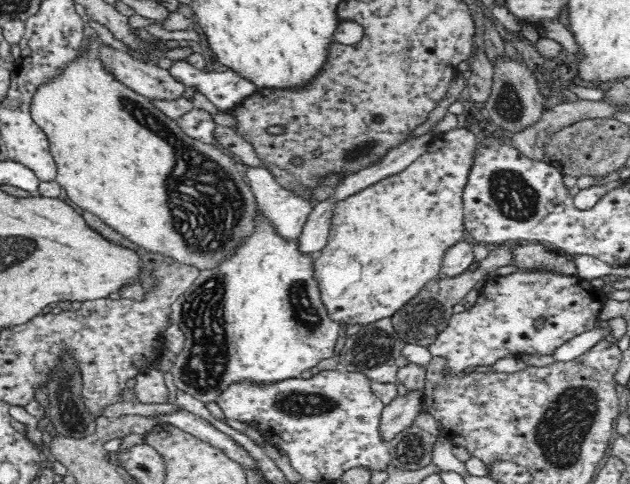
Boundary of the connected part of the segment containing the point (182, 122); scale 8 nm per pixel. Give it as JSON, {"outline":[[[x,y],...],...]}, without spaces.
{"outline":[[[191,109],[177,119],[177,124],[188,137],[214,147],[221,145],[216,138],[214,116],[204,109]]]}

